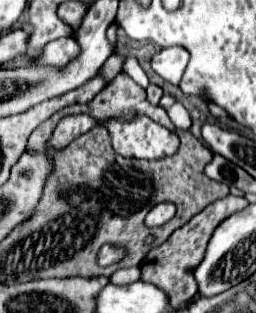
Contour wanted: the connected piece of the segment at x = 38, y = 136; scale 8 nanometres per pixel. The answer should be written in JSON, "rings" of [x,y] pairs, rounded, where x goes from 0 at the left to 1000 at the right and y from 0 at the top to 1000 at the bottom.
{"rings":[[[215,361],[215,367],[207,367],[207,374],[191,374],[168,399],[152,399],[152,406],[121,425],[105,470],[145,476],[145,482],[168,482],[168,476],[176,476],[176,450],[184,450],[184,444],[191,444],[191,431],[207,425],[215,399],[230,393],[230,380],[238,380],[238,367],[230,367],[230,361]]]}

